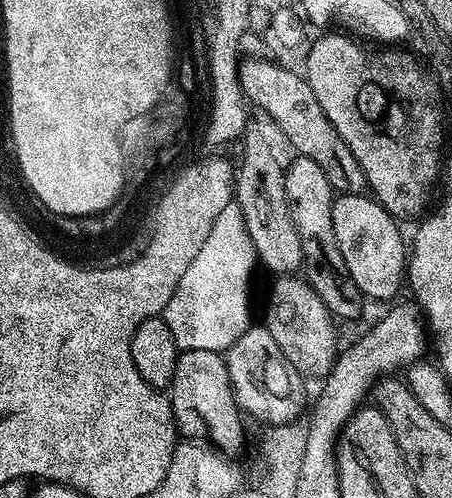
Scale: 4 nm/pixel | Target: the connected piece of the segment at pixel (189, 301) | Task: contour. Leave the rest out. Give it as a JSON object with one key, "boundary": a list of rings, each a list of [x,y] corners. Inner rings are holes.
{"boundary":[[[231,200],[228,208],[220,212],[216,224],[212,224],[212,232],[208,232],[208,240],[200,247],[196,260],[188,267],[188,272],[180,276],[180,284],[176,292],[172,292],[172,300],[168,300],[164,317],[168,328],[172,331],[172,340],[176,340],[179,351],[203,350],[204,352],[225,352],[230,349],[244,332],[252,325],[250,319],[250,281],[254,278],[254,245],[248,236],[248,228],[244,224],[244,212]]]}

